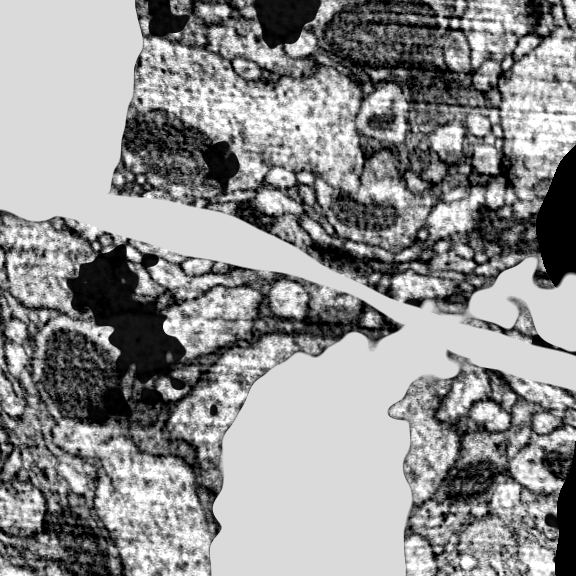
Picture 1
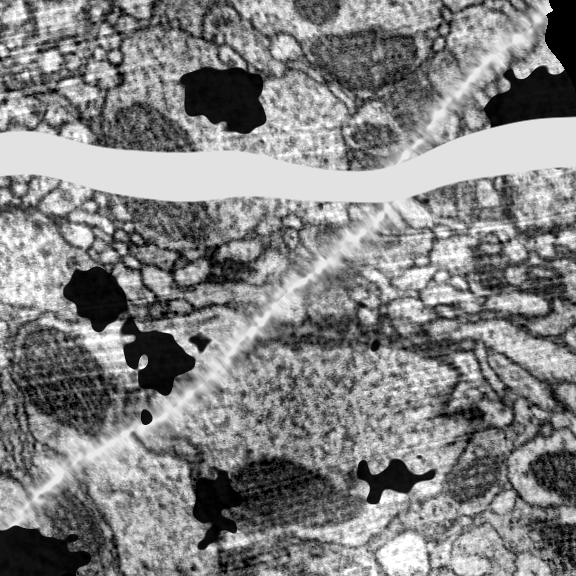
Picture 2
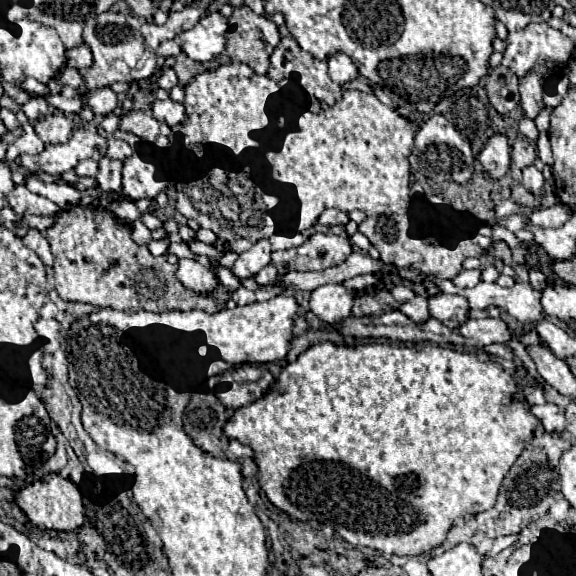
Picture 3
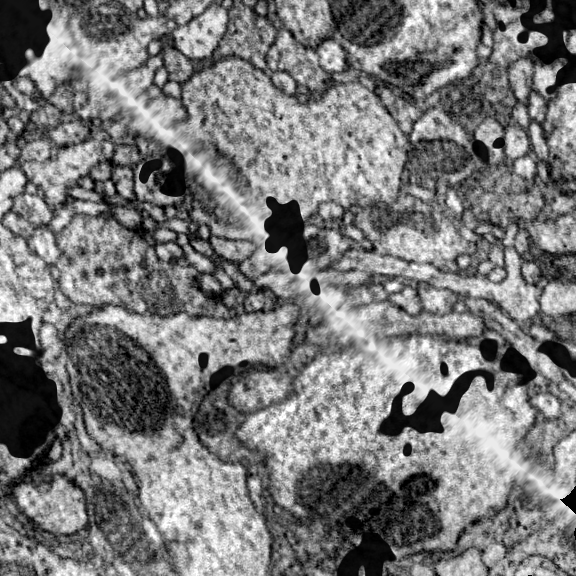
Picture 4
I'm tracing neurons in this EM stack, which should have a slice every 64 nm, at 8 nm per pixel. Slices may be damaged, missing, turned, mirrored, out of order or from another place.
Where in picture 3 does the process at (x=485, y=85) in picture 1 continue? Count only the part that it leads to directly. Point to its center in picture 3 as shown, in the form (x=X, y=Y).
(x=531, y=96)

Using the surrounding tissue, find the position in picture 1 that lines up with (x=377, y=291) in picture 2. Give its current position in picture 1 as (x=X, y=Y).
(x=380, y=266)

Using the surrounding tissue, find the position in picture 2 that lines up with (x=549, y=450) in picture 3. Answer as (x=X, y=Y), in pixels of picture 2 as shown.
(x=499, y=440)

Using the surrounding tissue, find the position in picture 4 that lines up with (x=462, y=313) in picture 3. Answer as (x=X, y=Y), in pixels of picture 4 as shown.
(x=455, y=307)

